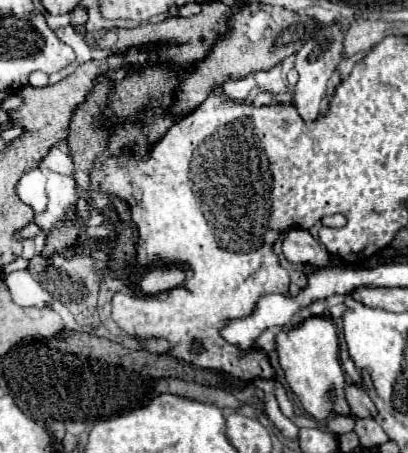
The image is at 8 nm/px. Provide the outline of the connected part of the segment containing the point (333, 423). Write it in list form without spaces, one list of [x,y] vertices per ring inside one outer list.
[[[353,413],[351,415],[333,415],[333,419],[329,419],[323,427],[335,435],[349,433],[355,429],[355,415]]]

